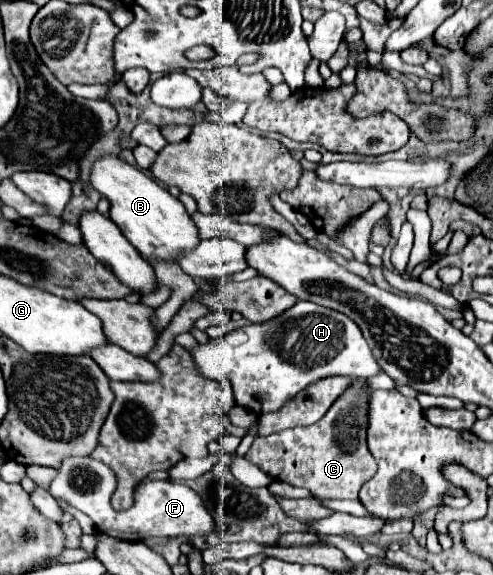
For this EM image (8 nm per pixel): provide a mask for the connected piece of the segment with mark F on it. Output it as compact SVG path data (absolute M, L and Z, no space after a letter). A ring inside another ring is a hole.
M90 457L66 459L66 463L62 463L56 479L50 485L50 495L60 497L72 507L84 511L94 521L100 533L126 541L144 541L150 537L208 537L216 529L214 517L210 515L210 511L206 511L200 495L188 485L174 483L170 479L140 483L134 491L134 505L126 511L114 511L110 505L112 471L104 463L98 463ZM96 473L104 475L96 479Z

